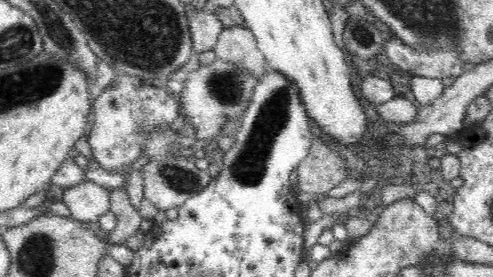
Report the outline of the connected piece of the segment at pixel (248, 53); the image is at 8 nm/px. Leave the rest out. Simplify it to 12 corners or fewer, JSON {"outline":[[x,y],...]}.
{"outline":[[248,26],[224,27],[214,51],[256,77],[267,58]]}

